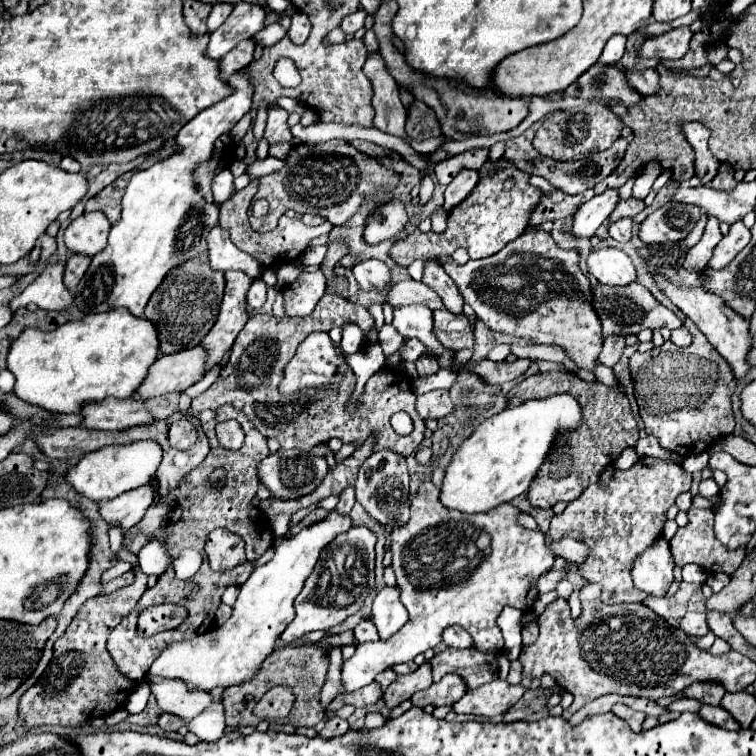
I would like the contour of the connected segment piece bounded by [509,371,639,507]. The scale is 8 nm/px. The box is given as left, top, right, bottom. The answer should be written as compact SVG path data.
M571 371L535 373L513 387L509 405L517 405L533 397L547 397L553 393L571 393L573 397L577 397L577 401L581 401L587 429L583 429L581 425L581 429L569 433L569 437L561 439L561 443L557 443L557 449L553 449L553 453L549 455L549 461L545 461L545 469L541 469L537 481L533 481L533 487L529 487L527 493L527 499L535 507L553 507L557 501L567 503L577 499L591 483L597 483L601 471L611 465L625 447L635 447L639 439L639 427L635 417L631 415L629 399L621 383L607 387L599 379L585 381Z

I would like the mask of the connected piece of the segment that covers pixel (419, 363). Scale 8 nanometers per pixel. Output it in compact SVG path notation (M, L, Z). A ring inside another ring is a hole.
M421 355L421 357L415 361L415 367L417 367L417 371L419 371L421 377L433 375L433 373L437 373L437 369L439 369L439 359L437 359L435 355Z

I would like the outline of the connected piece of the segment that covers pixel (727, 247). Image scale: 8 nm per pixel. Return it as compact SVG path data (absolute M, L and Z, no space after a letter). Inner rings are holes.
M743 221L733 223L731 229L729 229L729 233L715 247L709 265L711 267L717 267L717 269L723 269L749 243L749 239L751 239L751 233L745 227L745 223Z

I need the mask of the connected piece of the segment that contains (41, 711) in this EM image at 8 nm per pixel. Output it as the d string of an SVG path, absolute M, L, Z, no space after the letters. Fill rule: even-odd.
M135 565L135 581L119 589L111 595L97 595L83 603L67 631L55 641L53 647L53 659L41 679L29 687L21 699L19 699L19 719L27 729L31 727L43 727L43 725L61 725L61 727L81 727L83 721L91 721L93 717L107 717L109 713L123 707L127 693L125 689L119 689L115 683L109 681L109 677L123 677L105 649L109 633L115 629L115 625L127 617L131 611L135 611L141 595L147 589L149 577L141 571L139 565Z

